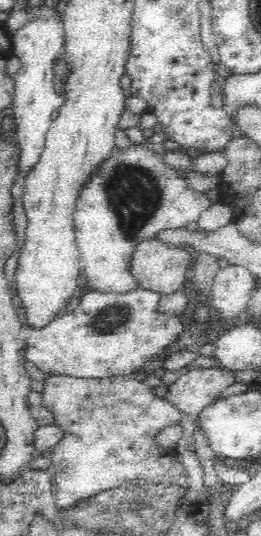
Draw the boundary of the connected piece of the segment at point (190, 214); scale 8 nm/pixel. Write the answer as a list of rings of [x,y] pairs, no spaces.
[[[118,143],[79,188],[71,213],[74,240],[87,283],[94,287],[94,291],[99,292],[119,293],[137,288],[137,283],[129,272],[136,243],[154,238],[161,231],[185,228],[187,223],[196,221],[211,203],[207,194],[190,189],[182,175],[169,168],[157,152],[147,147],[132,147],[130,143]]]

